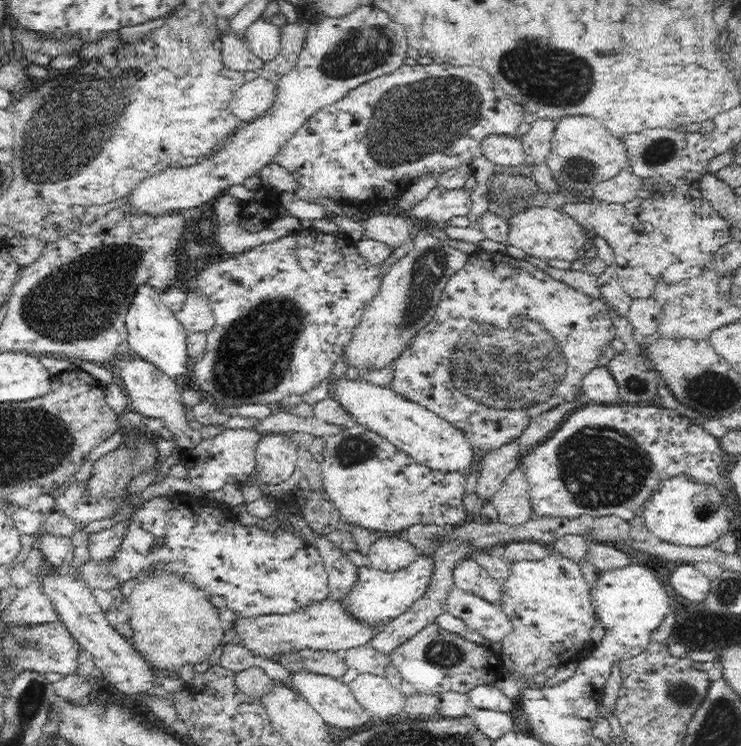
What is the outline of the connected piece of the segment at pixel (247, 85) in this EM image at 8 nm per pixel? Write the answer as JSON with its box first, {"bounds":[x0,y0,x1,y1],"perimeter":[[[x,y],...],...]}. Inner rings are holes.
{"bounds":[228,77,275,124],"perimeter":[[[258,77],[244,82],[232,92],[232,98],[228,98],[228,109],[236,119],[246,124],[265,114],[272,106],[274,94],[275,83]]]}

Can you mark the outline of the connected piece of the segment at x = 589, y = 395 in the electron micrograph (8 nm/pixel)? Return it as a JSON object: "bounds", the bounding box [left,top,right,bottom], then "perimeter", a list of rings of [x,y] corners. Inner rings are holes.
{"bounds":[582,365,619,404],"perimeter":[[[599,365],[582,379],[585,400],[593,404],[619,403],[619,388],[609,365]]]}

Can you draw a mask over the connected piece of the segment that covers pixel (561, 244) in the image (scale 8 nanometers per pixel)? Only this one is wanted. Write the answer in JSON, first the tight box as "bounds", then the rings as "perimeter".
{"bounds":[506,202,589,262],"perimeter":[[[538,202],[519,207],[507,220],[510,232],[506,236],[506,245],[521,248],[530,257],[538,257],[545,261],[556,258],[575,262],[576,258],[579,258],[578,250],[589,242],[582,227],[566,210],[558,210],[550,204]]]}

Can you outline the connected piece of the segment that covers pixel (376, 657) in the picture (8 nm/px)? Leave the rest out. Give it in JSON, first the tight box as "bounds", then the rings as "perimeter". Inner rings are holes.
{"bounds":[343,645,390,677],"perimeter":[[[367,645],[348,648],[343,650],[347,668],[356,668],[361,673],[373,673],[382,677],[388,674],[388,662],[390,657],[386,653],[382,653],[373,647]]]}

